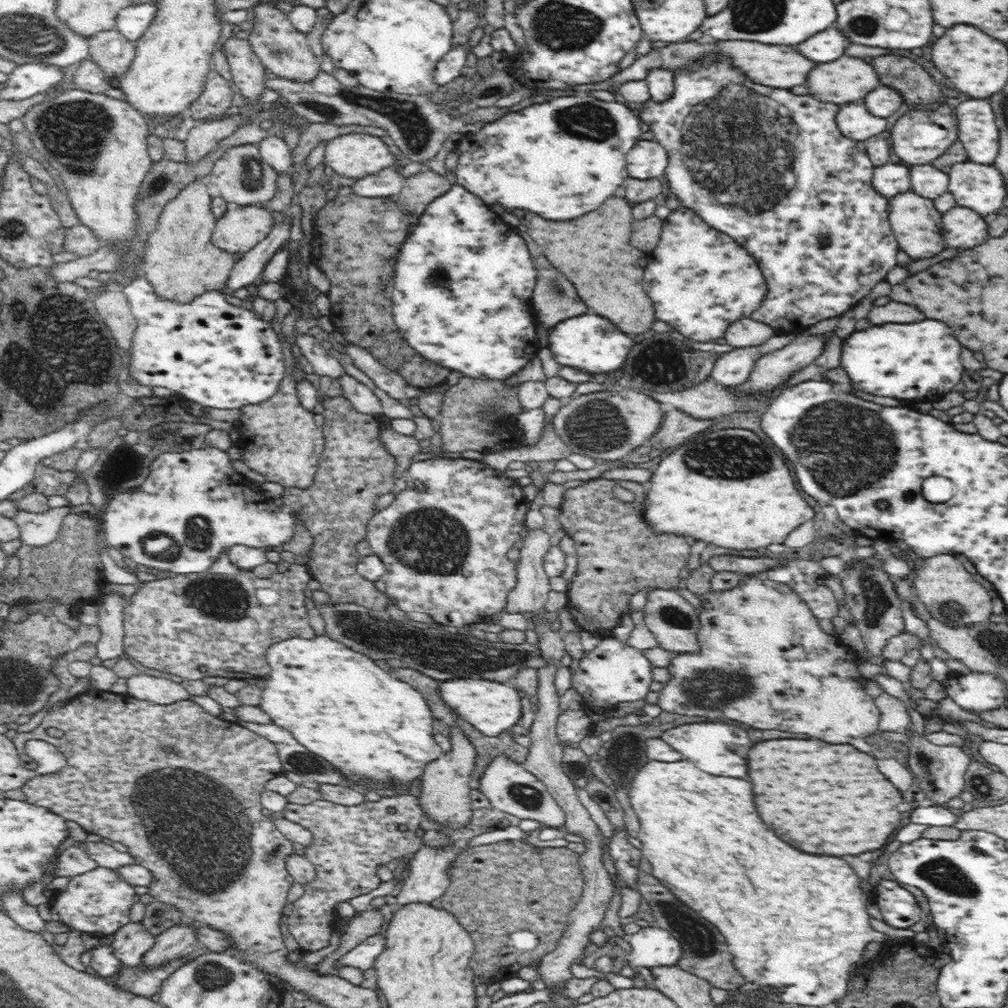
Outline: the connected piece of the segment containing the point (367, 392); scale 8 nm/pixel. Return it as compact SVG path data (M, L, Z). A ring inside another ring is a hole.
M348 374L340 376L338 380L340 381L343 396L358 413L372 415L376 418L383 415L380 400L368 386Z

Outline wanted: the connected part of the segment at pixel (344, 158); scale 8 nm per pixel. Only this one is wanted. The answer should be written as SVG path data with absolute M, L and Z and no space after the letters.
M348 133L325 144L326 166L336 174L361 179L394 164L394 155L377 133Z

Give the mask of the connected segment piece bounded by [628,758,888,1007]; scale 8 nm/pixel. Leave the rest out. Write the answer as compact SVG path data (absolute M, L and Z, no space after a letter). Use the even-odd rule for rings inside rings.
M681 758L679 761L660 762L659 760L649 760L643 764L631 778L628 786L629 801L631 808L634 809L640 822L640 828L637 832L635 842L641 849L643 858L650 861L653 869L653 876L660 880L663 886L679 898L684 904L688 904L692 910L696 910L700 916L704 916L708 922L716 924L720 928L720 932L726 936L728 940L729 950L732 953L733 963L738 972L750 980L757 982L763 986L772 986L770 970L774 974L786 974L788 984L786 986L794 986L792 994L784 994L783 990L776 989L774 993L780 995L784 1003L796 1003L804 1006L823 1007L829 1003L838 1002L847 993L847 982L853 976L850 972L852 965L862 956L864 946L871 942L884 944L888 940L887 936L876 932L870 926L868 919L870 916L867 912L870 894L862 890L858 876L854 874L854 870L844 862L844 860L832 860L832 856L828 856L828 860L816 860L816 856L800 856L800 852L796 852L796 848L788 848L788 844L784 844L758 816L756 806L754 806L754 796L752 796L752 784L746 780L734 780L734 778L722 778L722 776L708 776L706 772L698 770L692 761Z

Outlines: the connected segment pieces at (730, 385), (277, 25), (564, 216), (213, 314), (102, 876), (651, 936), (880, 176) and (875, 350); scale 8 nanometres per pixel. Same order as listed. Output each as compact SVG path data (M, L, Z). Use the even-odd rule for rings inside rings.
M797 333L775 334L761 346L740 347L722 353L715 360L710 376L725 386L726 389L734 389L735 386L740 386L746 382L746 378L750 376L756 361L762 355L784 348L797 335Z
M258 2L250 9L250 18L248 40L266 70L274 70L270 74L276 74L277 78L295 80L296 83L308 83L318 76L321 70L320 58L315 57L311 51L306 33L296 29L287 14L270 2Z
M576 94L574 96L558 96L550 101L539 103L533 102L532 105L516 111L508 112L494 122L486 122L484 128L476 133L466 133L457 140L456 152L458 153L458 164L455 171L457 184L463 186L467 192L475 194L480 197L488 206L492 204L502 204L504 208L522 208L522 210L532 210L538 216L546 218L546 220L572 220L578 218L586 212L596 210L602 202L606 202L610 196L616 194L616 190L622 186L622 182L628 174L627 168L627 154L639 141L642 136L640 129L641 120L636 115L636 108L632 105L617 99L613 102L606 102L587 94Z
M289 213L279 216L270 234L235 262L221 291L204 292L192 302L178 303L156 295L152 283L143 275L120 288L138 322L128 364L134 382L164 386L203 408L221 411L240 410L275 396L286 372L282 341L269 322L254 318L249 307L232 308L226 297L259 282L270 258L288 242L291 227Z
M97 867L91 872L73 877L64 891L47 895L56 908L61 922L70 929L96 936L113 936L124 925L130 923L130 909L136 892L128 882L110 868Z
M642 927L627 939L632 950L625 953L624 964L642 968L672 967L678 965L683 948L680 942L664 928Z
M890 162L884 164L882 168L875 167L872 178L873 189L886 198L911 191L910 170L906 166Z
M924 319L914 324L882 324L872 326L868 330L856 330L846 340L842 340L842 354L840 366L846 370L850 377L850 384L856 390L864 390L876 396L892 396L900 400L912 400L912 398L926 398L934 396L939 398L953 391L961 381L964 363L961 361L960 341L954 331L947 324L939 320Z

